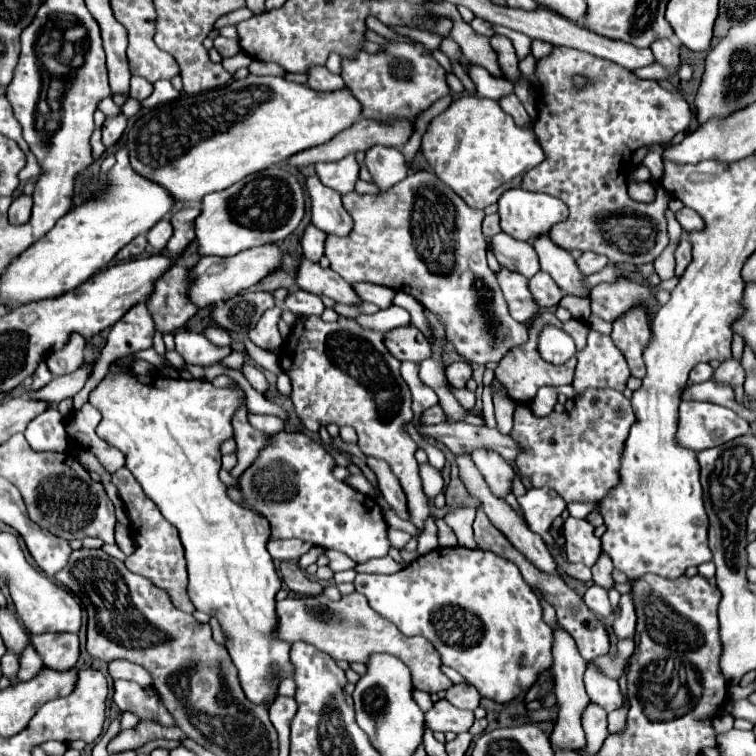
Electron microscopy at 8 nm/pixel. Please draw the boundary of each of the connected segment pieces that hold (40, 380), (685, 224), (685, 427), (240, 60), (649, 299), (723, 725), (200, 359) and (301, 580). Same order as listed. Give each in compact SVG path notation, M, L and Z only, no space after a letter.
M40 361L40 363L38 363L38 367L36 367L36 371L34 371L32 379L34 379L32 389L42 389L44 385L48 385L48 383L52 381L52 373L50 373L50 369L46 367L46 363L44 363L44 361Z
M684 207L684 209L680 209L678 213L676 213L676 221L682 225L682 229L684 231L694 231L694 229L702 229L704 227L704 221L702 221L702 217L698 215L698 213L694 213L694 209L688 209L688 207Z
M682 401L676 437L680 445L692 451L702 451L746 435L748 429L750 425L732 409L714 403Z
M238 53L238 55L234 55L234 57L230 57L230 59L224 59L222 61L222 67L230 73L230 75L234 75L238 69L242 69L242 67L248 67L252 63L252 59L246 55L246 53Z
M622 279L618 283L600 283L592 291L592 315L602 317L608 323L614 323L622 313L628 313L634 305L646 307L650 327L656 311L660 309L650 287Z
M726 715L726 717L714 717L712 724L716 732L716 736L721 733L730 731L734 725L734 717L732 715Z
M178 331L176 333L176 351L184 357L186 363L192 365L214 365L230 355L230 347L216 347L212 345L204 335L190 333L190 331Z
M284 561L280 565L280 571L282 571L282 579L290 591L296 591L302 595L320 595L322 593L322 585L318 581L310 581L304 575L304 571L300 567L296 567L294 561Z

